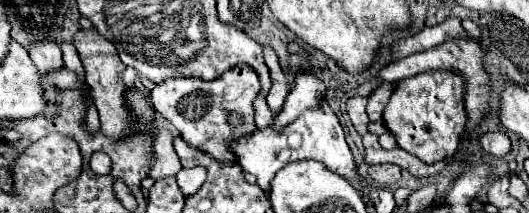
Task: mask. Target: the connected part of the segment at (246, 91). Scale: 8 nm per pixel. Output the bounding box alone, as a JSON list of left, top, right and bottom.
[150,66,262,166]

